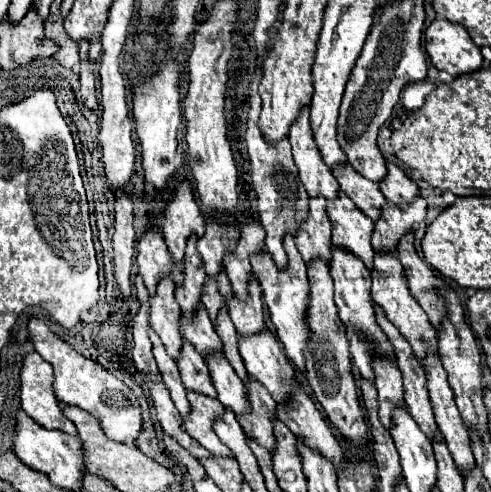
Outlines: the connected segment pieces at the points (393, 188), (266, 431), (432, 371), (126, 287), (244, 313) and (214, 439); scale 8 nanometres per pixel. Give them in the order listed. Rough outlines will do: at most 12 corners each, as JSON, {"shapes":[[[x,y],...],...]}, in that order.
{"shapes":[[[395,164],[381,180],[383,196],[393,204],[419,198],[419,186]],[[255,378],[247,396],[253,410],[237,416],[259,446],[273,452],[277,404]],[[435,354],[427,356],[435,420],[461,472],[475,468],[471,438]],[[115,192],[115,280],[131,296],[133,206]],[[249,284],[249,300],[233,298],[229,316],[241,336],[265,330],[261,288]],[[187,392],[187,432],[213,456],[231,456],[213,430],[223,404]]]}

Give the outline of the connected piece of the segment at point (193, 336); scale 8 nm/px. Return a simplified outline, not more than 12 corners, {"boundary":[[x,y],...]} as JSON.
{"boundary":[[205,308],[181,318],[183,338],[203,356],[223,354]]}

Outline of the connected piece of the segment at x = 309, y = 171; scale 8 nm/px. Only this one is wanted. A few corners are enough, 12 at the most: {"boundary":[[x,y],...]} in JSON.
{"boundary":[[303,108],[289,132],[299,178],[311,198],[335,200],[339,184],[321,160]]}

